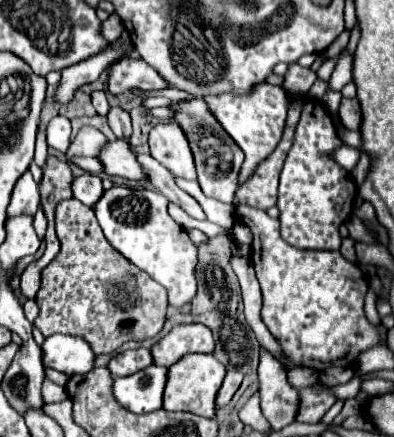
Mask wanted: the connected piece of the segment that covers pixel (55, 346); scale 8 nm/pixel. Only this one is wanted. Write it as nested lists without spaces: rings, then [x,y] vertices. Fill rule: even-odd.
[[[51,335],[43,343],[45,365],[67,375],[85,375],[95,367],[95,353],[87,341],[71,335]]]

